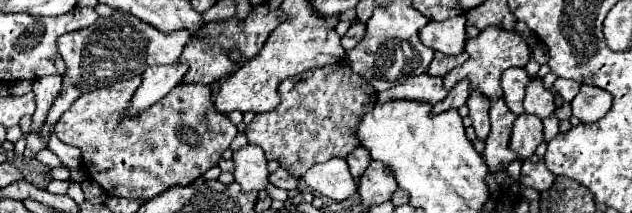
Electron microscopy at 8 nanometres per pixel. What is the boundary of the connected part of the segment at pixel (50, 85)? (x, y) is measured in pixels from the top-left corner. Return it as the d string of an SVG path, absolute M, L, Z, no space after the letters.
M48 75L48 77L42 77L34 83L34 95L36 95L36 113L32 115L32 131L38 131L42 121L44 121L44 115L48 113L52 101L56 99L56 95L60 93L60 85L62 85L62 77L60 75Z

